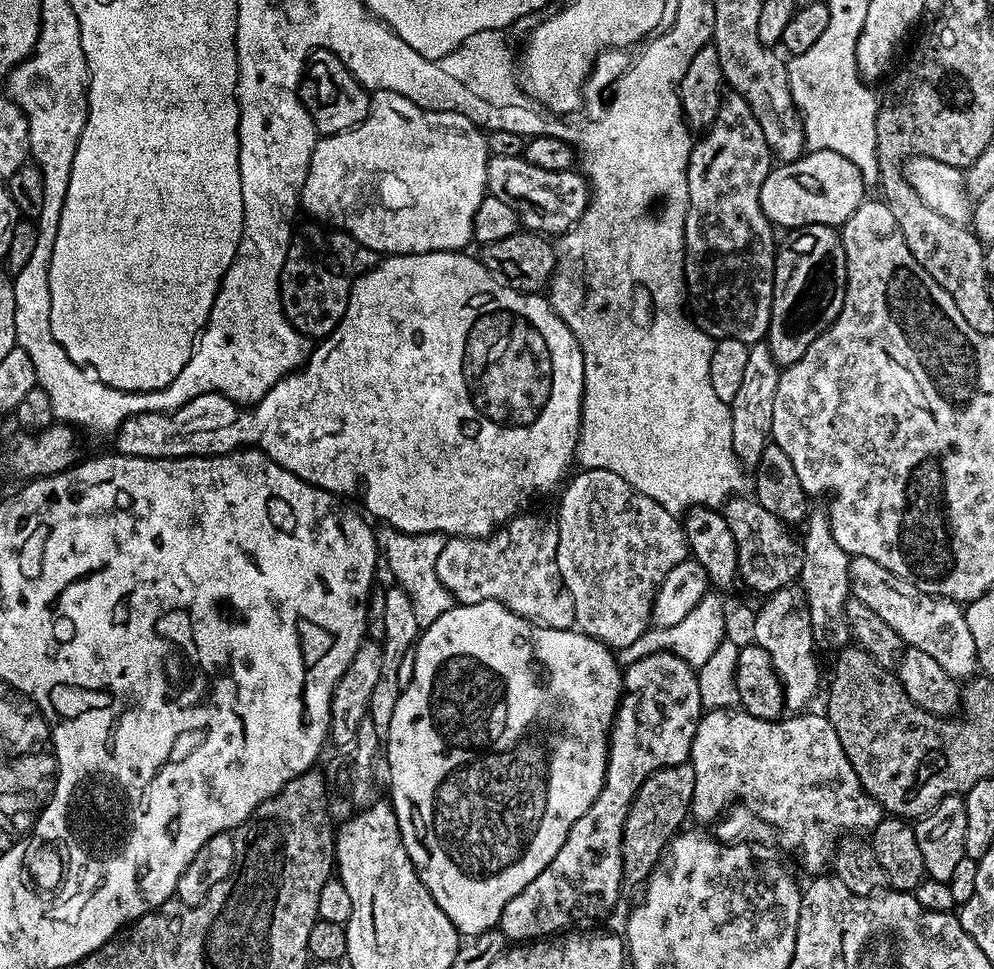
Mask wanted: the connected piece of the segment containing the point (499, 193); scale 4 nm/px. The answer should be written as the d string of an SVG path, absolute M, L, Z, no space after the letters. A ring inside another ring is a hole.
M489 155L486 192L494 198L502 198L502 202L506 202L506 206L510 206L518 214L521 225L537 234L549 234L548 232L563 234L569 229L575 229L585 215L584 210L586 212L590 206L590 185L579 171L542 170L542 166L534 166L526 162L523 156L502 158Z

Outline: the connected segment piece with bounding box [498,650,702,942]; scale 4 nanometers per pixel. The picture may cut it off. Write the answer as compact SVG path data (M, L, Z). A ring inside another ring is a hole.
M652 650L649 653L649 656L644 656L641 660L633 659L623 669L620 704L616 708L616 717L612 719L612 731L608 733L608 765L604 774L604 785L598 794L598 798L594 798L590 810L586 810L586 814L582 814L582 818L578 818L578 822L574 822L570 834L566 834L566 842L562 842L562 850L558 850L558 854L554 854L550 866L546 866L546 870L542 870L542 874L538 874L538 878L534 878L534 882L530 882L530 886L526 886L517 896L510 898L510 902L506 902L506 906L502 910L498 927L509 941L535 942L551 938L561 930L568 930L573 926L587 925L584 924L587 920L602 919L620 900L620 888L622 889L622 885L624 884L624 875L622 874L622 834L624 833L626 814L628 813L628 807L632 804L632 799L638 794L642 782L646 782L646 778L650 774L654 774L658 770L669 768L670 766L689 763L694 734L702 715L702 705L700 703L700 695L698 694L698 678L696 677L697 669L691 668L686 661L675 656L673 652Z

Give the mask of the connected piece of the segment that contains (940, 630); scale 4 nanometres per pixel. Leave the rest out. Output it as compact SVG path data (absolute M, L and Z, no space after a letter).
M853 556L848 561L848 587L851 595L866 602L866 606L870 606L890 630L900 635L907 647L930 654L930 658L934 658L934 662L938 662L953 680L963 681L977 671L974 634L970 634L970 626L966 626L964 608L956 601L926 594L918 590L918 586L898 578L898 574L890 574L886 566L878 566L878 562L861 556Z

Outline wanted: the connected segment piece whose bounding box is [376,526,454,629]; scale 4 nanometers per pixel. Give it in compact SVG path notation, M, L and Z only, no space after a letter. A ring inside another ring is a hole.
M387 526L381 527L376 532L376 543L379 555L388 563L388 568L392 571L395 583L410 598L410 606L414 606L414 618L418 618L421 629L430 626L437 618L442 618L446 610L454 607L454 601L450 590L438 582L436 573L436 563L438 554L442 552L442 546L446 539L443 532L427 532L421 536L409 536L407 532L399 532L396 528ZM382 529L382 530L381 530Z

